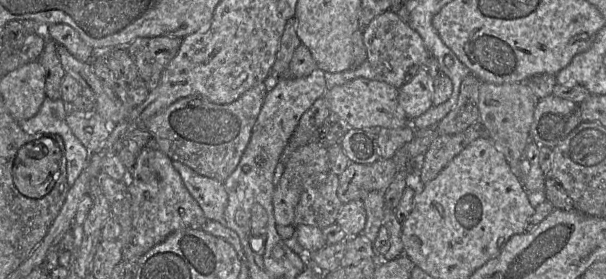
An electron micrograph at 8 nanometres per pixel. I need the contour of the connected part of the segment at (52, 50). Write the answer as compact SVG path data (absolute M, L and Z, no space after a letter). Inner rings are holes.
M47 39L38 62L45 71L45 94L51 100L61 98L61 82L66 75L57 52L58 44Z

